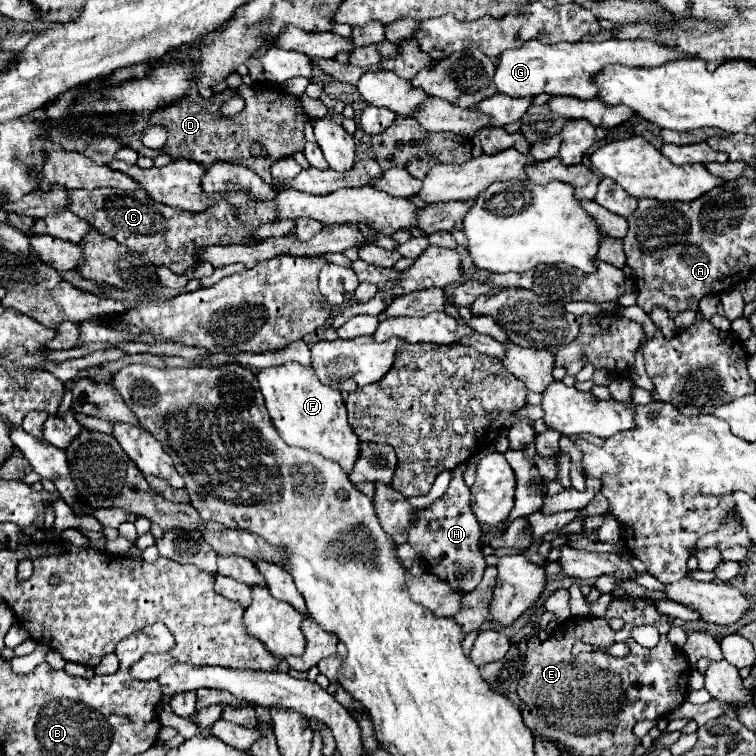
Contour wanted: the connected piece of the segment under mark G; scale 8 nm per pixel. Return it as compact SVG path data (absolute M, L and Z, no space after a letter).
M529 40L519 48L511 48L499 54L497 70L495 70L495 86L497 92L527 98L537 94L549 96L573 96L579 100L589 100L597 96L597 88L589 76L599 72L605 64L621 62L625 66L653 66L665 64L665 60L685 58L683 52L673 52L671 48L661 48L661 44L637 42L629 44L629 40L607 40L607 42L557 42L557 44L541 44L539 40Z

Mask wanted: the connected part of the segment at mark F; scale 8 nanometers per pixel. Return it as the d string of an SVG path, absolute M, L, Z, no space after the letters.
M285 362L281 366L259 370L257 382L265 398L269 416L287 444L301 446L325 458L337 460L345 472L353 468L353 460L357 458L359 452L359 438L347 424L345 402L341 398L341 392L317 380L313 366L303 366L299 362Z

